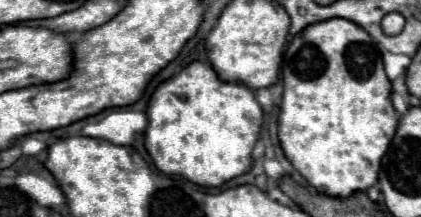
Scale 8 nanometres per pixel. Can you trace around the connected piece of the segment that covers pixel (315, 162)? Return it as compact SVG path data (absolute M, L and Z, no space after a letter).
M344 18L312 24L290 40L284 52L282 76L284 96L278 116L278 138L292 166L326 196L346 198L374 186L380 162L398 128L398 112L390 100L392 88L382 68L382 54L370 34Z

